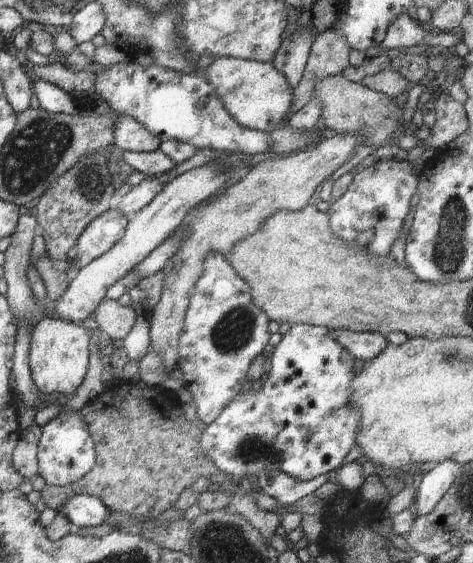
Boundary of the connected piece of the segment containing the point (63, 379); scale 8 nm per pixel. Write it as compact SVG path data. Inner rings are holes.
M45 317L36 322L30 341L31 377L40 394L72 394L88 370L88 345L93 332L64 319Z

